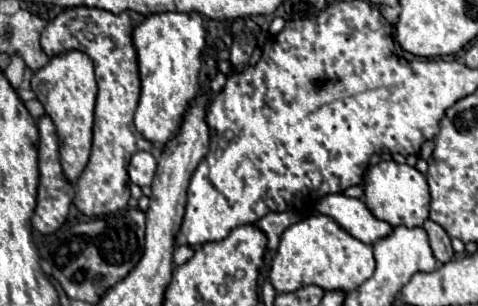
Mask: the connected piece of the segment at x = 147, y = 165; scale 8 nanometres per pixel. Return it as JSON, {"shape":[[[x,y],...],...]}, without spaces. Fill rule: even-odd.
{"shape":[[[136,152],[128,164],[128,176],[132,184],[150,186],[156,174],[156,160],[150,152]]]}

